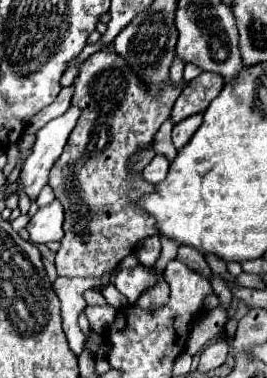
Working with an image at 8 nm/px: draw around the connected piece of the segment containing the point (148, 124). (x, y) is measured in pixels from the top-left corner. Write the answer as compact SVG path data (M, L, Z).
M112 45L82 63L74 85L76 93L72 103L82 109L82 115L68 137L64 153L54 163L48 181L66 211L66 235L54 265L58 275L102 279L98 291L104 291L110 271L124 257L134 253L134 247L142 239L158 233L154 219L136 205L138 197L150 193L154 185L146 183L140 175L132 177L128 159L138 147L152 141L158 127L168 119L182 87L176 89L168 83L158 99L148 97L140 79L130 71L128 63L114 53Z

